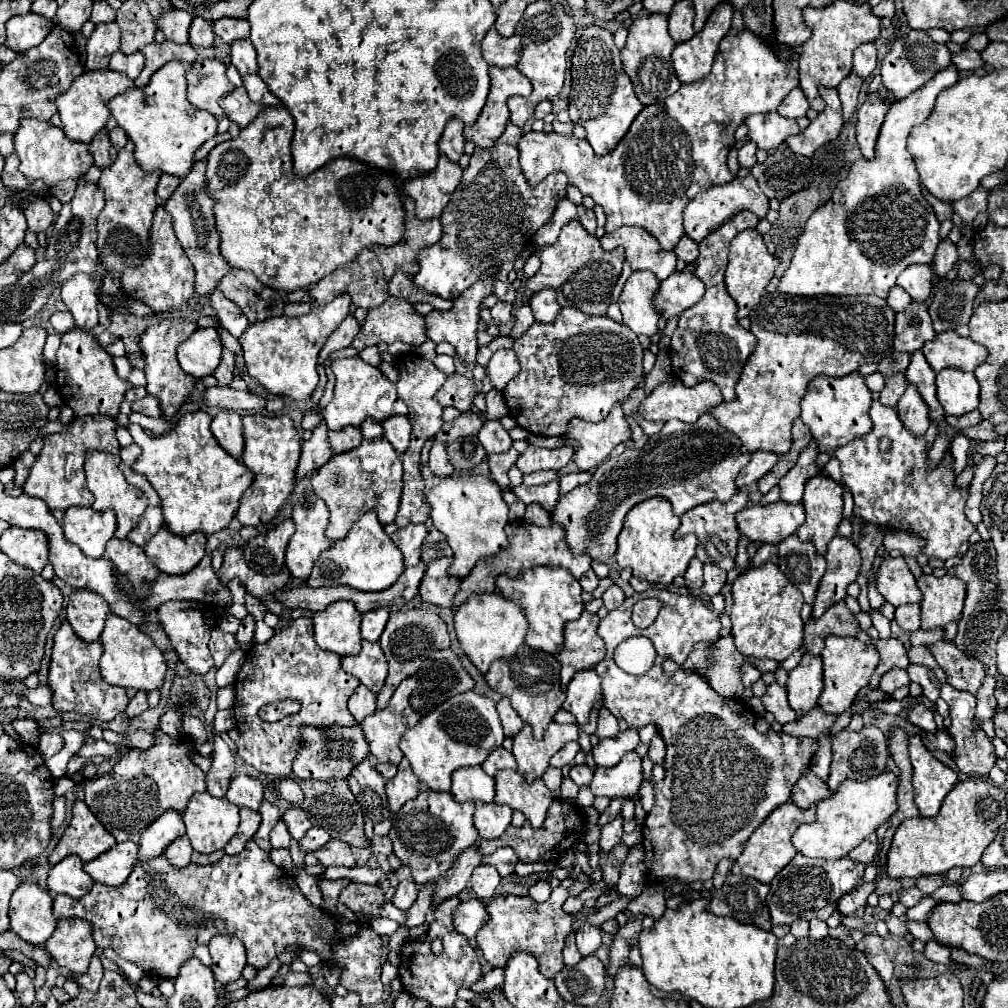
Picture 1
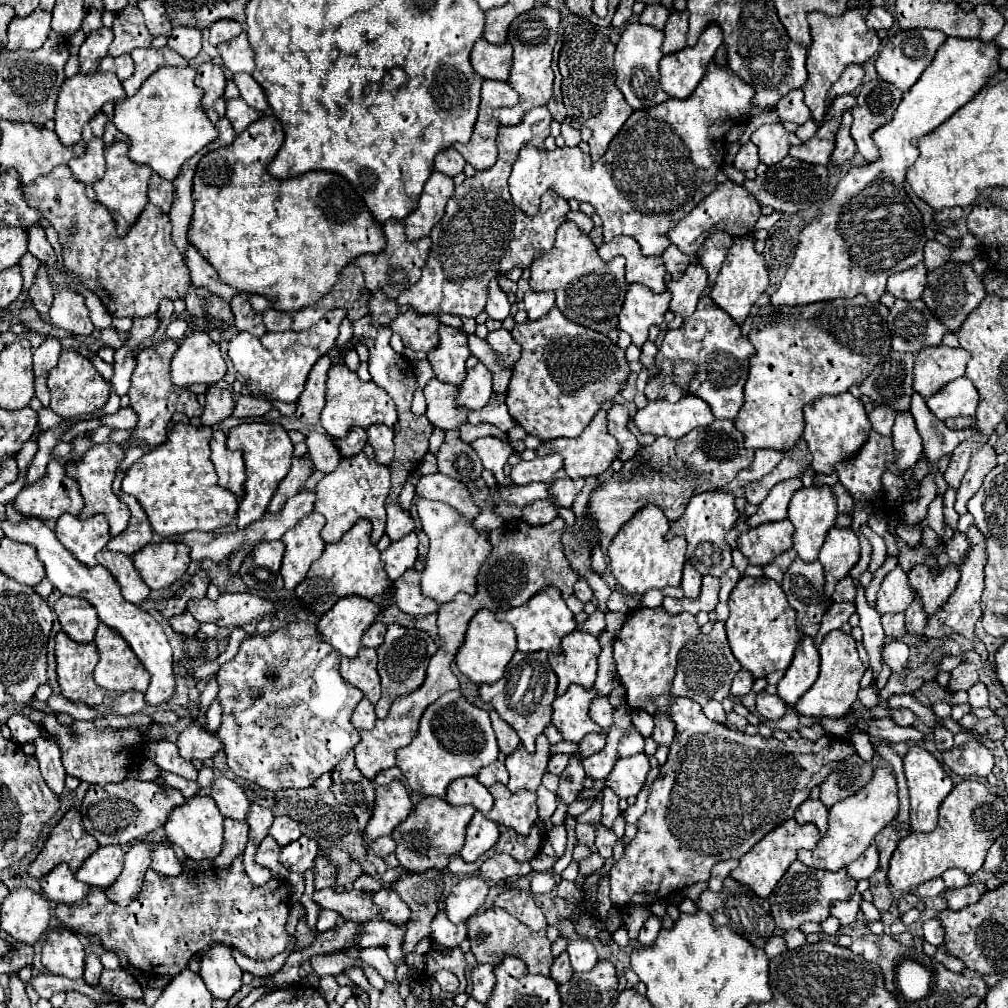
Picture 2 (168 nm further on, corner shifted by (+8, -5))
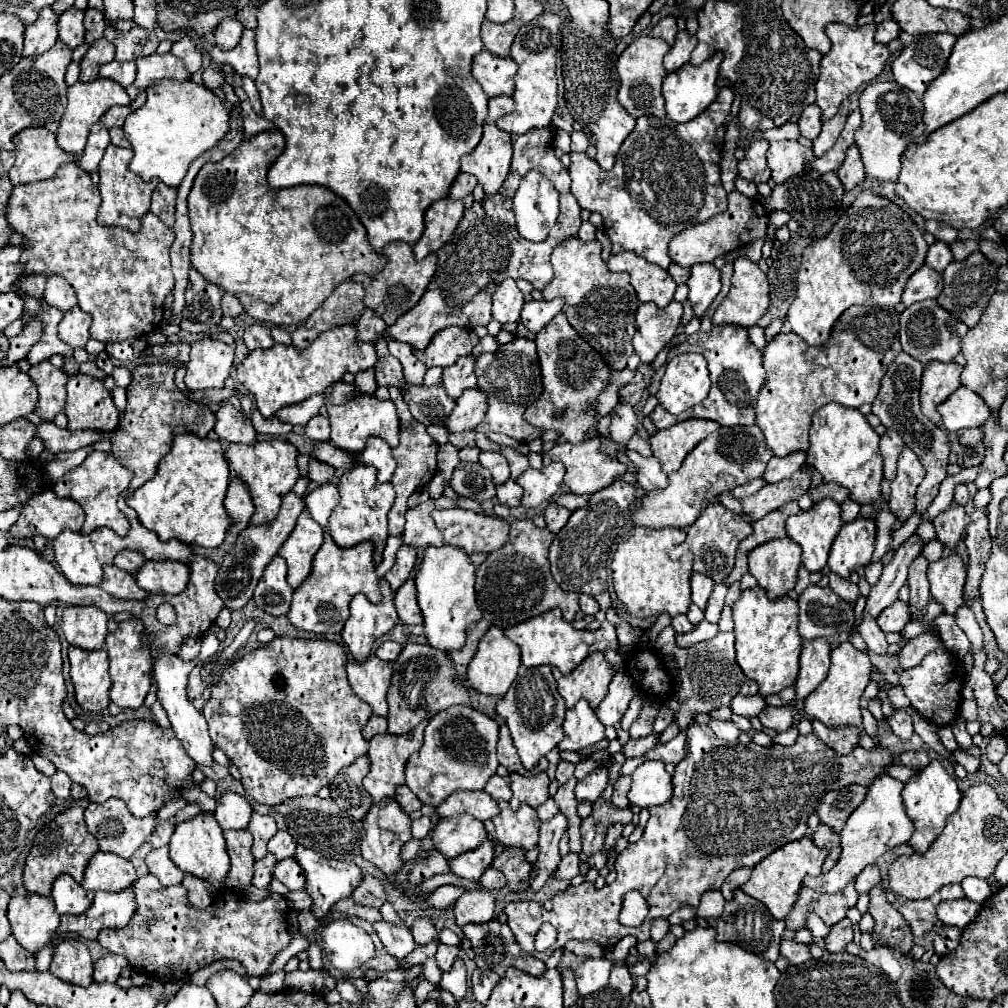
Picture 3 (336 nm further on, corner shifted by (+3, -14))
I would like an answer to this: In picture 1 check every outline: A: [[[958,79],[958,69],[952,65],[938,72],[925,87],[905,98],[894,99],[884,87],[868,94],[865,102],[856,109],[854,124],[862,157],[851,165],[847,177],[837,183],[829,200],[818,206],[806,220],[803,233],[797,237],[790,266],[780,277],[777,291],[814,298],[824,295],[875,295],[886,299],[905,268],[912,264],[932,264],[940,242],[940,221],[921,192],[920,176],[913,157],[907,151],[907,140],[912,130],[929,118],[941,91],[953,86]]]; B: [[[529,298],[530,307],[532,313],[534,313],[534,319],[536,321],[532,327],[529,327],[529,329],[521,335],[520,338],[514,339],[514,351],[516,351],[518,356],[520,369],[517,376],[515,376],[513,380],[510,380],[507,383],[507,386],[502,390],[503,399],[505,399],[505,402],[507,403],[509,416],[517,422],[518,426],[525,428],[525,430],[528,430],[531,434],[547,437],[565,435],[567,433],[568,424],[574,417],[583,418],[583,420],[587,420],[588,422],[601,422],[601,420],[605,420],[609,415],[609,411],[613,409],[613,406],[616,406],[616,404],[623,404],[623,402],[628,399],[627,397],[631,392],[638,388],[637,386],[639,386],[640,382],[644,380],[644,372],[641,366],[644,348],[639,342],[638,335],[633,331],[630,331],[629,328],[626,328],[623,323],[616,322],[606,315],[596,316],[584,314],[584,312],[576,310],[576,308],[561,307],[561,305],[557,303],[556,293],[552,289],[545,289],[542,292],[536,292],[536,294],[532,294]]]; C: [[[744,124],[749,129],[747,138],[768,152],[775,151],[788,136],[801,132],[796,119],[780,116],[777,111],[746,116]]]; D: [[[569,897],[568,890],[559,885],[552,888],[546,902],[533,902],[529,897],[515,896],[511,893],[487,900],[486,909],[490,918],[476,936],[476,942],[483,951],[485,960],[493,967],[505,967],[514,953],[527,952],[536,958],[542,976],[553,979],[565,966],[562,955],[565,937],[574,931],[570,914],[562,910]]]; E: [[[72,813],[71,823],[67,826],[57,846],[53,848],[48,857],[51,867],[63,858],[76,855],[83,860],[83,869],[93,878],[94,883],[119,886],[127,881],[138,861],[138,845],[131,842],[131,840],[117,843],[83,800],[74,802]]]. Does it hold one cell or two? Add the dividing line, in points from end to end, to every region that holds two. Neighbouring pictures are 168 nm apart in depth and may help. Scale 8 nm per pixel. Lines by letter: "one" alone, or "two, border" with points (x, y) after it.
A: two, border (895, 99), (888, 108), (880, 126), (874, 147), (874, 155), (871, 158), (862, 157)
B: two, border (562, 307), (553, 321), (535, 321)
C: one
D: one
E: two, border (118, 843), (101, 853), (84, 863)

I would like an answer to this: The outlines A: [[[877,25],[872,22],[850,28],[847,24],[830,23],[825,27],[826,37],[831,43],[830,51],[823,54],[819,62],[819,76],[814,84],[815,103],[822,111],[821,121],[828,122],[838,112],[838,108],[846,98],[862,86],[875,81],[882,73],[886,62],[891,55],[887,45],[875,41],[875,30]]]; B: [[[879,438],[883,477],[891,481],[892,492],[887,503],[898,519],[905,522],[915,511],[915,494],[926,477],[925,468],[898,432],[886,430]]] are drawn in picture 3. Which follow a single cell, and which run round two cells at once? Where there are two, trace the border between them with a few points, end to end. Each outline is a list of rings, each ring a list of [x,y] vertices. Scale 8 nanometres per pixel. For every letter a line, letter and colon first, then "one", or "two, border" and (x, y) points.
A: one
B: two, border (905, 443), (898, 455), (896, 471), (891, 481)

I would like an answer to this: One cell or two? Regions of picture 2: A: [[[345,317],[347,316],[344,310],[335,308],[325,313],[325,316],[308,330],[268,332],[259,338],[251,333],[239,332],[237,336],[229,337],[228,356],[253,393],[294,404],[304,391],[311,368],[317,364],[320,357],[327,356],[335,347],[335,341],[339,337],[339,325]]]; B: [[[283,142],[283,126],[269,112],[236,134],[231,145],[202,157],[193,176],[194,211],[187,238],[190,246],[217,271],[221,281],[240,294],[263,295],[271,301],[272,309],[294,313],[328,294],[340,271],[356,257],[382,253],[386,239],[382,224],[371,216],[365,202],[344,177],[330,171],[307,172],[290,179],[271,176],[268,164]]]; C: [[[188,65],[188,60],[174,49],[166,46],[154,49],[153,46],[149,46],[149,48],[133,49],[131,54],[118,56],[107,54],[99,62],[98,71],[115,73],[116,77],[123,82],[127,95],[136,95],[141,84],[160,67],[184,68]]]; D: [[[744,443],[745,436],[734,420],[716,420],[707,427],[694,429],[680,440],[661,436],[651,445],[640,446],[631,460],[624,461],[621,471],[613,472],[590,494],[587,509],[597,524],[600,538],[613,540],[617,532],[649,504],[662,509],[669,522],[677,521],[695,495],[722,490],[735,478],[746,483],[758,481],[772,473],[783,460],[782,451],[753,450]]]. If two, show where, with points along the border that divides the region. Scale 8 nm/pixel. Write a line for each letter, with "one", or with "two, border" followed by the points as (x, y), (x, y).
A: one
B: one
C: two, border (130, 54), (133, 61), (133, 71), (122, 81)
D: two, border (756, 450), (750, 464), (742, 469), (736, 475), (737, 477)

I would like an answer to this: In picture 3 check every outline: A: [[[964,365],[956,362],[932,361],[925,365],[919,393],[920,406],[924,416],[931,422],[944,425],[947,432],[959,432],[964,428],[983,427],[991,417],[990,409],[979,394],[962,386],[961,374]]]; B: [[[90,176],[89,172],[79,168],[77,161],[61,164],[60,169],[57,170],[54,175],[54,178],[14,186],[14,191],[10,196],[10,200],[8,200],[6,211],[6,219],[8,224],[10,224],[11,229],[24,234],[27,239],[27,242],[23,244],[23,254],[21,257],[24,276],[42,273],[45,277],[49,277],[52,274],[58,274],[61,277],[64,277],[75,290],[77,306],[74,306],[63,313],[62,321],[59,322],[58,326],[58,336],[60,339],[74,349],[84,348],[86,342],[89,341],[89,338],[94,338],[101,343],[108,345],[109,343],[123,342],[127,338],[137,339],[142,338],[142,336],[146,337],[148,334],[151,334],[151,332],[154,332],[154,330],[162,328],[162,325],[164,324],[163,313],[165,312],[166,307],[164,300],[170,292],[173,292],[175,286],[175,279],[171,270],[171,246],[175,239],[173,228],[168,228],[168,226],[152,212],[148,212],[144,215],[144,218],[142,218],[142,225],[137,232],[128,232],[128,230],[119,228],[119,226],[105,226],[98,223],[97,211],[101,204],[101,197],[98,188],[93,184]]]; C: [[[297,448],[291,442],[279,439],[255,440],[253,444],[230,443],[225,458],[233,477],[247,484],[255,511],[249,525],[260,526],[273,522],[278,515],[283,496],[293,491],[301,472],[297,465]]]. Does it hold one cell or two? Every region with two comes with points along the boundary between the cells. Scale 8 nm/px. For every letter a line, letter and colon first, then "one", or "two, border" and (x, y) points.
A: two, border (961, 386), (936, 407), (941, 421)
B: two, border (77, 306), (90, 317), (88, 332), (91, 337)
C: one

